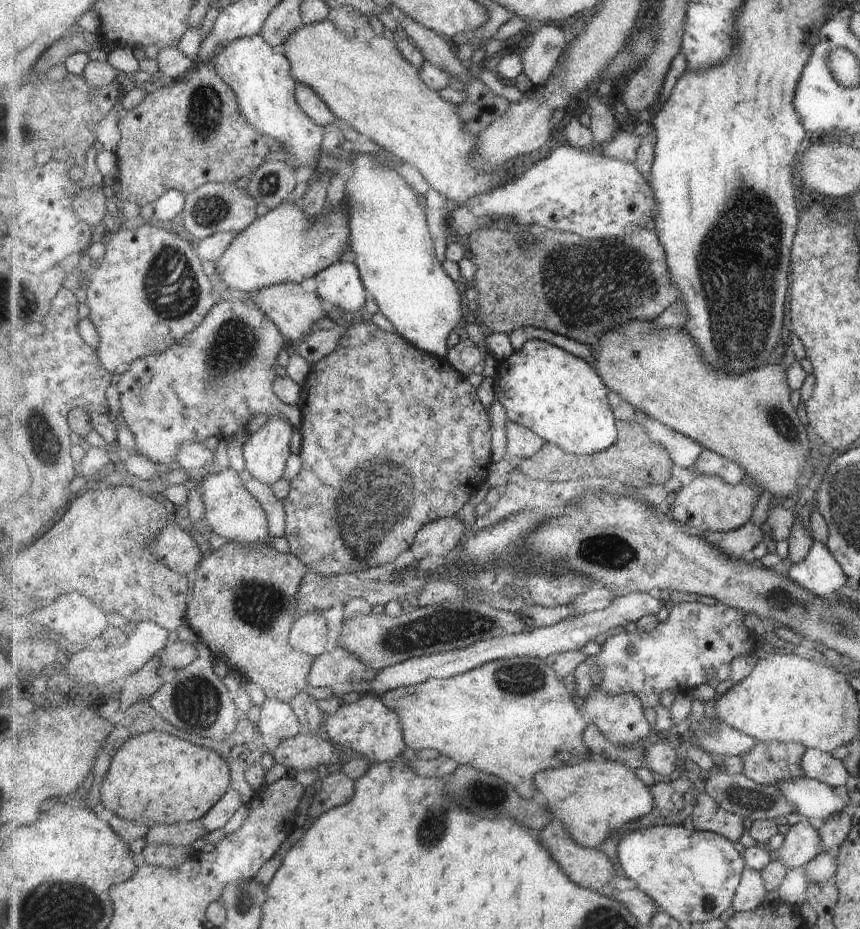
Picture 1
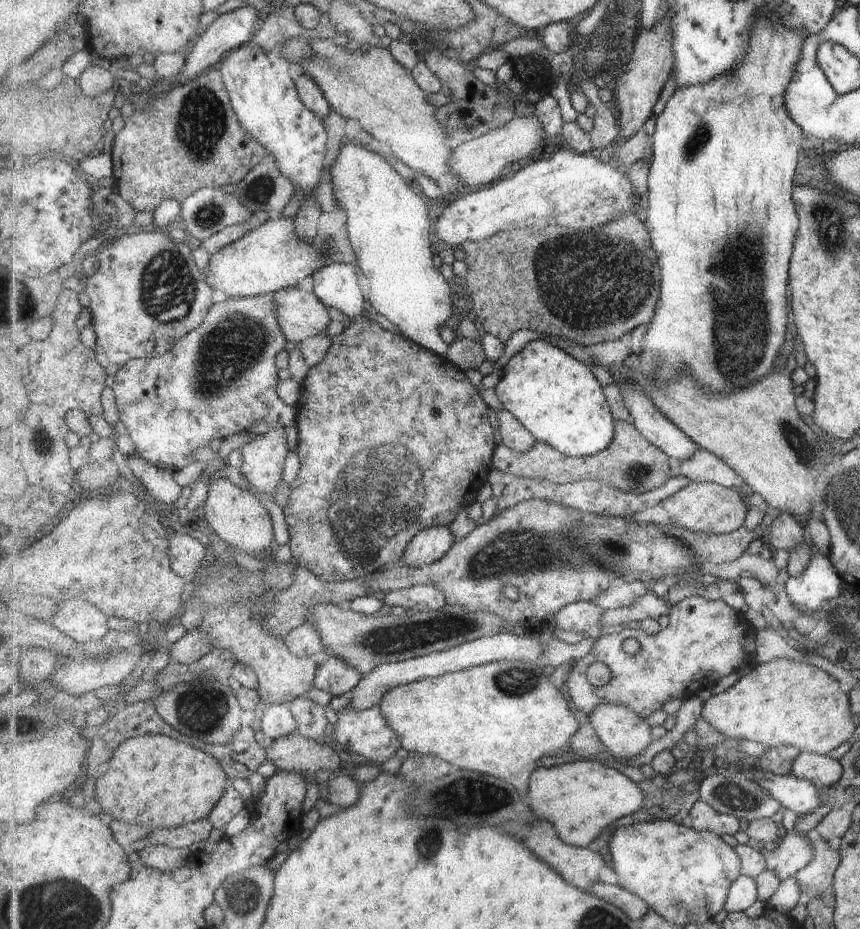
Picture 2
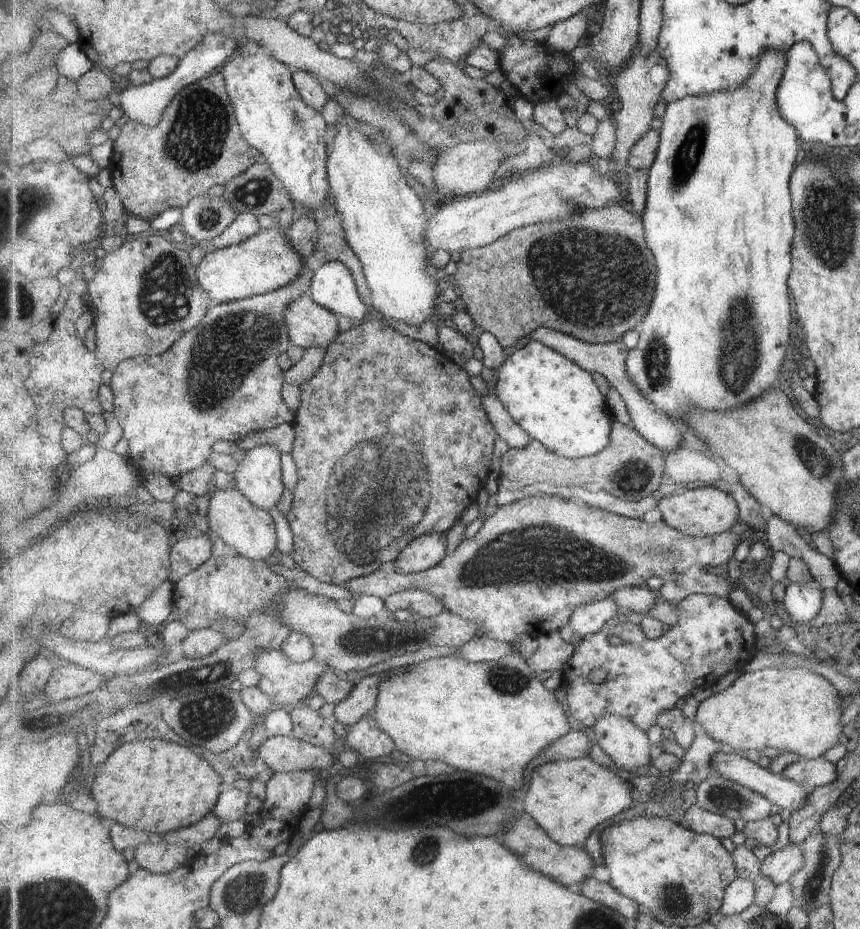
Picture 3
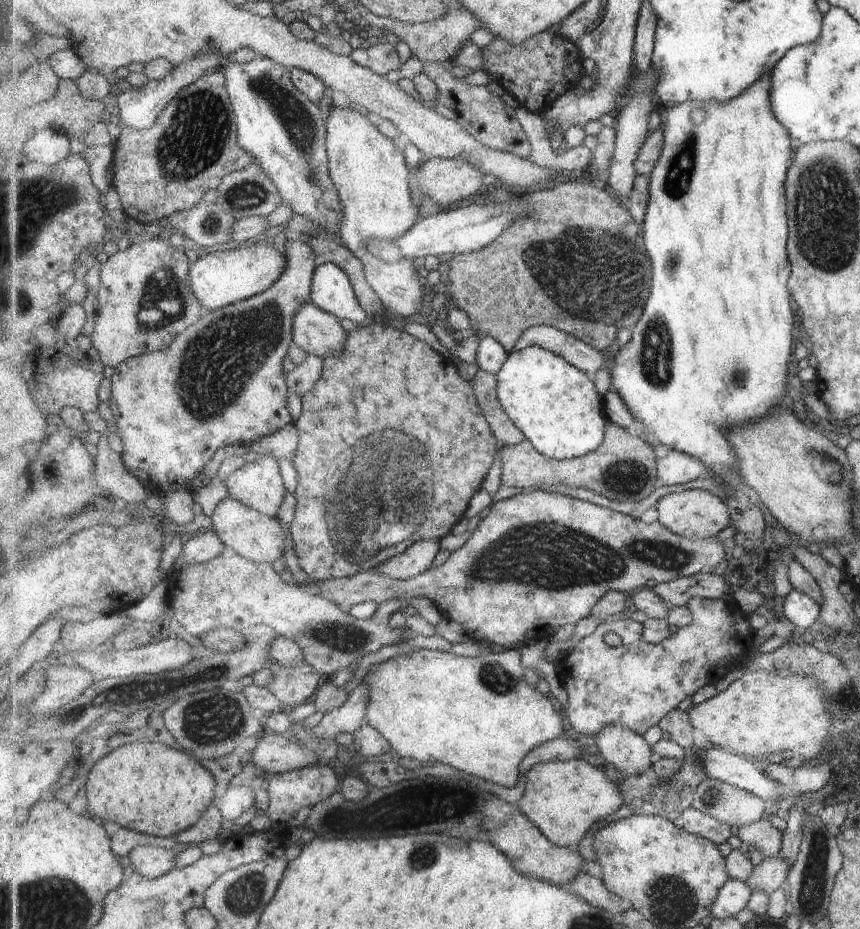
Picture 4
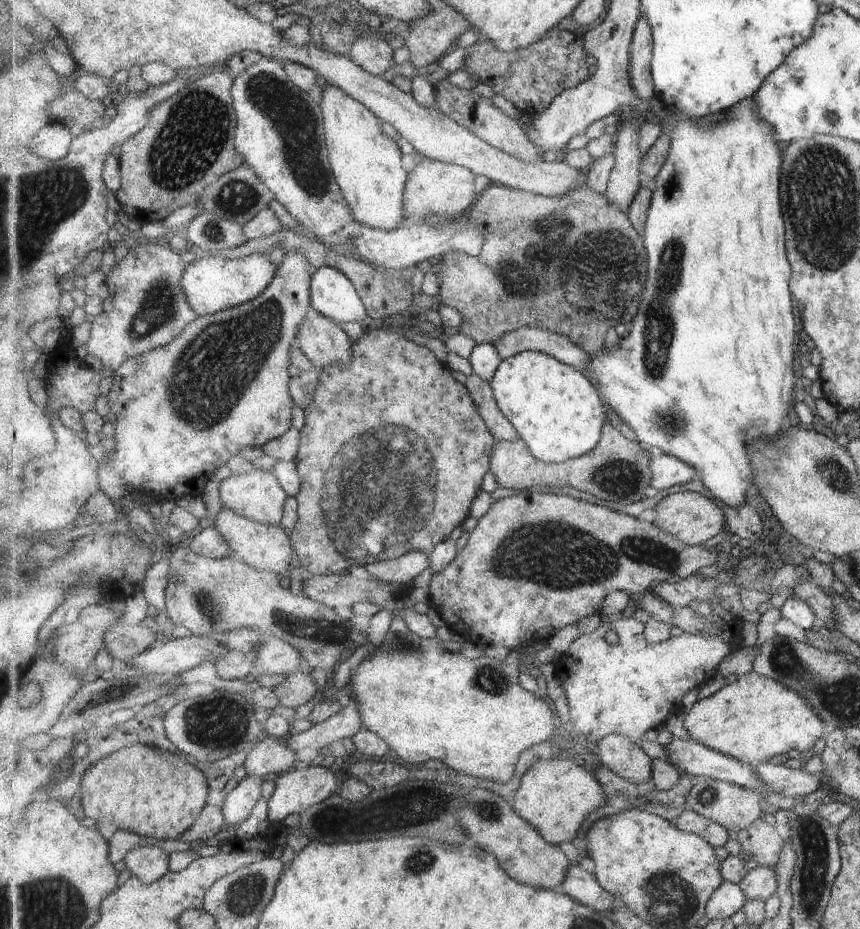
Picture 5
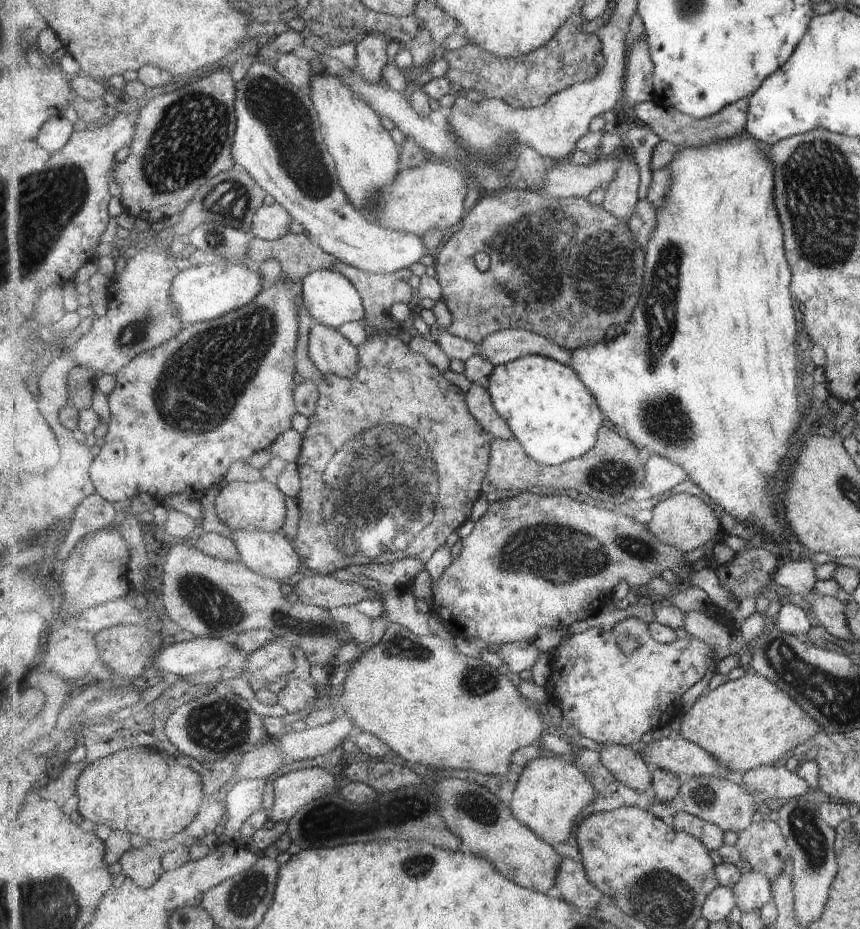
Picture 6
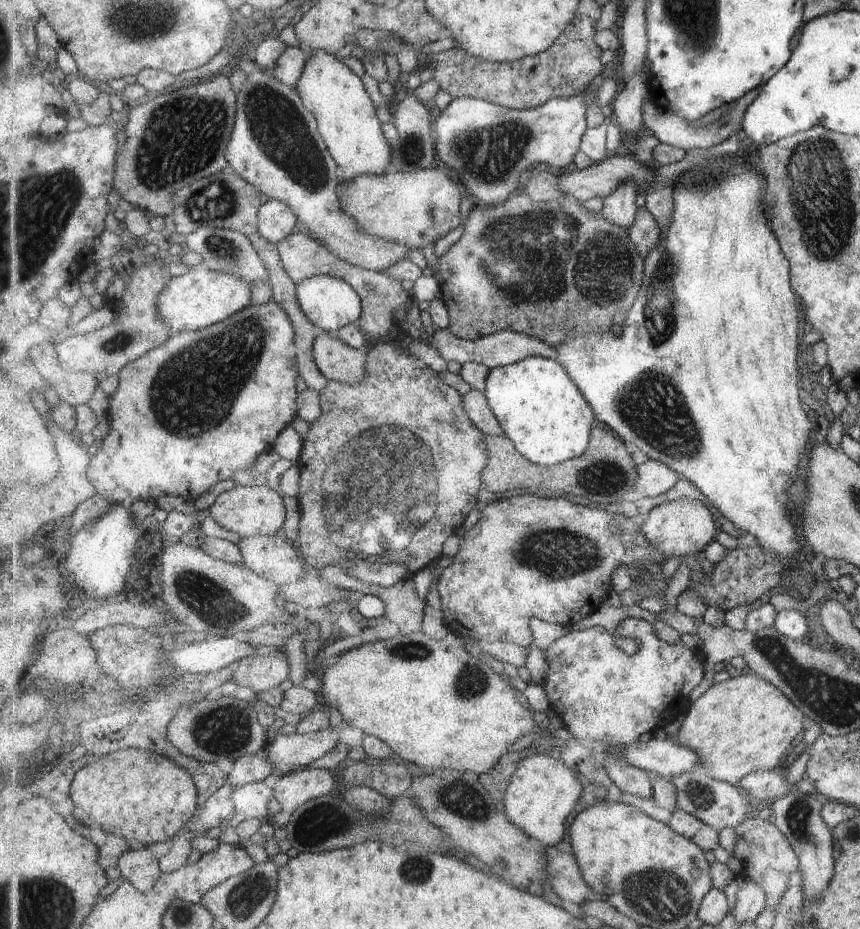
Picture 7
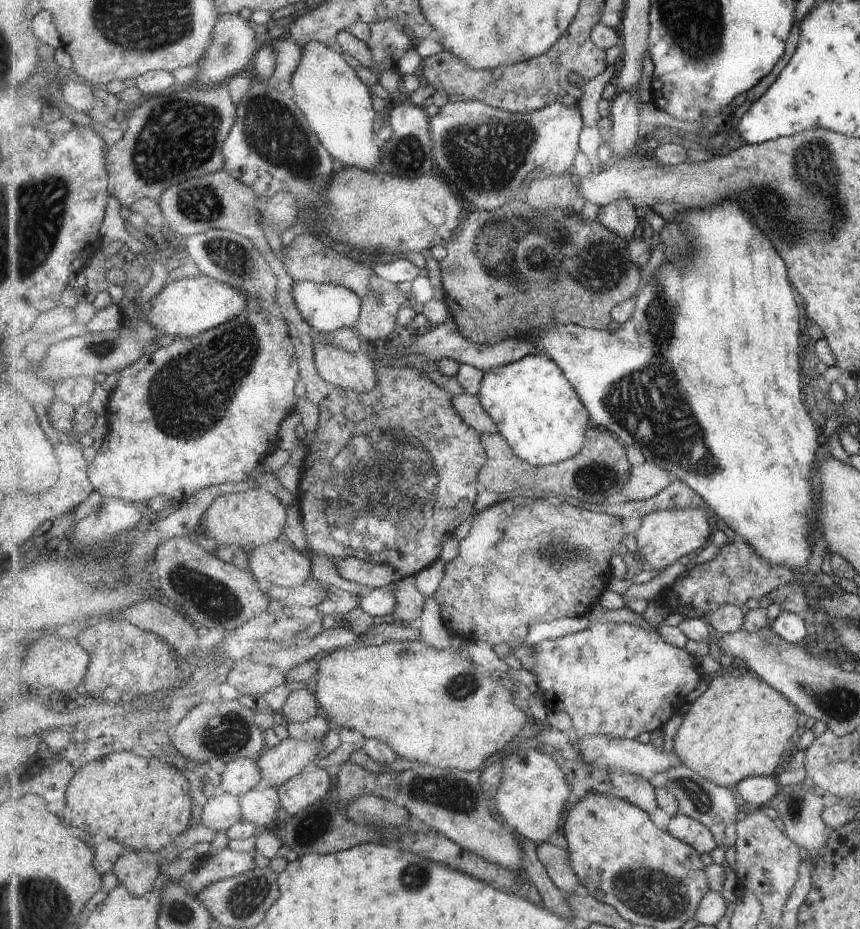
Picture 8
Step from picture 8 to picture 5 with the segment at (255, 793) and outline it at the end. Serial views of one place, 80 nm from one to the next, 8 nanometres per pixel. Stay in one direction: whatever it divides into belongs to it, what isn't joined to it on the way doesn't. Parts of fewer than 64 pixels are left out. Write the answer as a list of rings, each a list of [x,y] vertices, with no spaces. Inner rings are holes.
[[[245,776],[239,784],[225,797],[221,806],[223,818],[236,828],[244,823],[253,812],[257,801],[261,798],[261,777]]]

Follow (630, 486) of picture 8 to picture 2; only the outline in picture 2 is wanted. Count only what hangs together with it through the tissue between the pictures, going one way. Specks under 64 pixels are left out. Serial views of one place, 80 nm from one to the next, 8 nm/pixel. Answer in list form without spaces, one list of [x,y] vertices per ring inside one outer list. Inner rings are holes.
[[[700,448],[691,458],[674,462],[674,469],[677,466],[679,476],[690,478],[693,482],[717,483],[727,488],[742,484],[735,469],[705,449]]]

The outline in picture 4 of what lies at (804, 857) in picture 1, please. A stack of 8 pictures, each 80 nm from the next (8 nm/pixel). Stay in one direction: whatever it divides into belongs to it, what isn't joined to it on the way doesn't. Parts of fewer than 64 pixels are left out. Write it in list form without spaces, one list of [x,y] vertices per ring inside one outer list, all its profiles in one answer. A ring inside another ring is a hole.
[[[779,856],[772,859],[764,859],[753,871],[751,878],[746,882],[753,892],[761,891],[771,896],[777,889],[785,886],[790,864]]]

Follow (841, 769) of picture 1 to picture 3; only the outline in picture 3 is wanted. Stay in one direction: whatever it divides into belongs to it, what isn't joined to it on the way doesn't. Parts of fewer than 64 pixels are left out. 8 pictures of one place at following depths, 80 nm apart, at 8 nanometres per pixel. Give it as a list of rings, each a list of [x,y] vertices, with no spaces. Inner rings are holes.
[[[822,756],[814,759],[800,758],[799,762],[784,770],[783,776],[809,791],[833,782],[836,777],[836,767]]]

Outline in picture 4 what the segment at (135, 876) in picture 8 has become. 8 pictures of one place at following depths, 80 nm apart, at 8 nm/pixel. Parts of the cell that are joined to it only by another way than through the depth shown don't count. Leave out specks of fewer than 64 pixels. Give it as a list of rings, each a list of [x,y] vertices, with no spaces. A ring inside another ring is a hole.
[[[151,845],[134,848],[129,859],[134,870],[148,879],[165,876],[176,867],[176,860],[183,849],[166,849]]]

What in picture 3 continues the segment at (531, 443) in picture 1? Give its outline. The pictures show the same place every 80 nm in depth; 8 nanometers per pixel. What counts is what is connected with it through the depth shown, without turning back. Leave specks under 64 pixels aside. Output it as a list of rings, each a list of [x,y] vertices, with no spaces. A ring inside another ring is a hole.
[[[484,367],[482,380],[488,388],[488,393],[482,396],[484,407],[494,424],[498,436],[501,437],[511,449],[527,448],[533,440],[526,430],[509,414],[501,399],[496,395],[496,382],[498,371]]]

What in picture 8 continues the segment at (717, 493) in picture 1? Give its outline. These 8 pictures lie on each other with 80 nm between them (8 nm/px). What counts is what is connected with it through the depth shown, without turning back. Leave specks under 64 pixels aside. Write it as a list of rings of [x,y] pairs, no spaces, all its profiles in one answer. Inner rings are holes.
[[[695,506],[659,511],[644,516],[640,528],[635,532],[636,544],[644,567],[648,570],[663,571],[669,568],[669,565],[679,562],[683,556],[695,552],[697,548],[703,549],[713,532],[710,519],[705,510]]]

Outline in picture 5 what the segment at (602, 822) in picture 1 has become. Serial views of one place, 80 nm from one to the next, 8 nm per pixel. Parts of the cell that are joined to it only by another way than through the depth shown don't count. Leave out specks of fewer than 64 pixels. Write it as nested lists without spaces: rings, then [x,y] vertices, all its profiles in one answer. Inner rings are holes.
[[[571,757],[557,759],[538,760],[530,766],[522,778],[520,789],[516,792],[514,809],[527,822],[530,822],[552,845],[563,844],[564,842],[573,842],[579,828],[583,826],[583,820],[587,818],[595,809],[603,806],[607,802],[606,793],[596,776],[590,769],[576,763]]]

